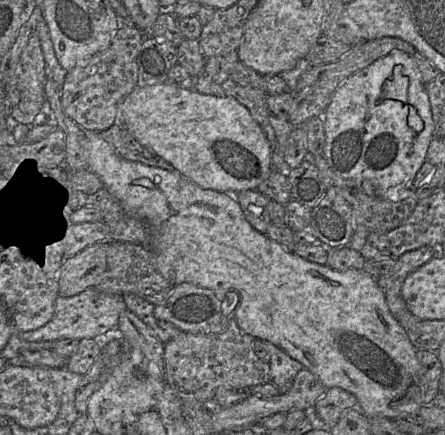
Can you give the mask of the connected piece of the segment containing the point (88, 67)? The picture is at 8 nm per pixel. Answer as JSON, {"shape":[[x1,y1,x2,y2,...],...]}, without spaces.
{"shape":[[121,24,105,50,67,71,61,106,64,113,82,129,103,132,114,124,120,103,138,85,137,57,145,36,135,25]]}

